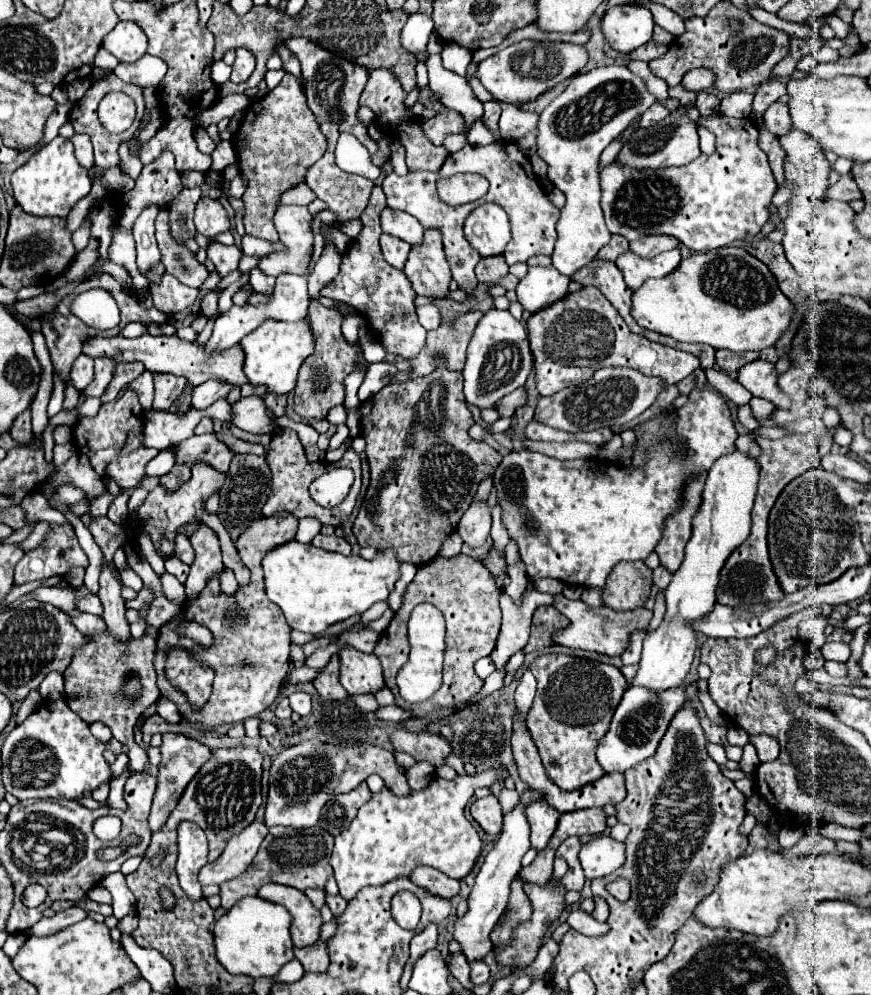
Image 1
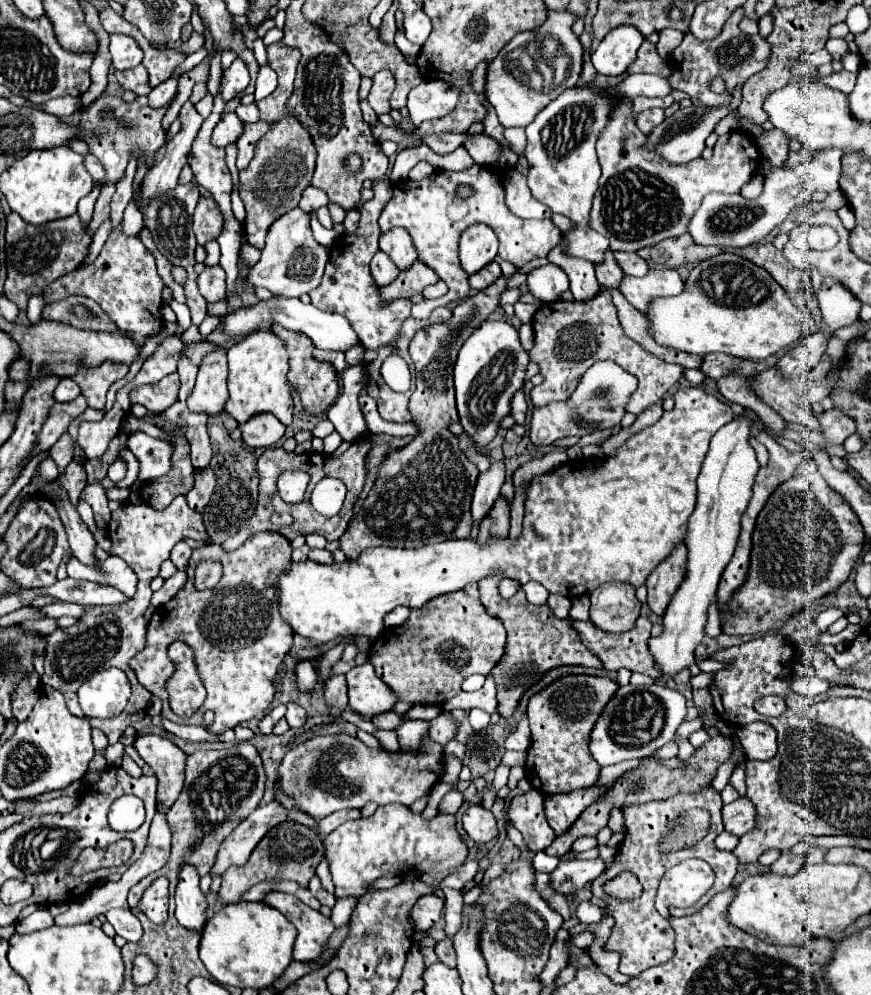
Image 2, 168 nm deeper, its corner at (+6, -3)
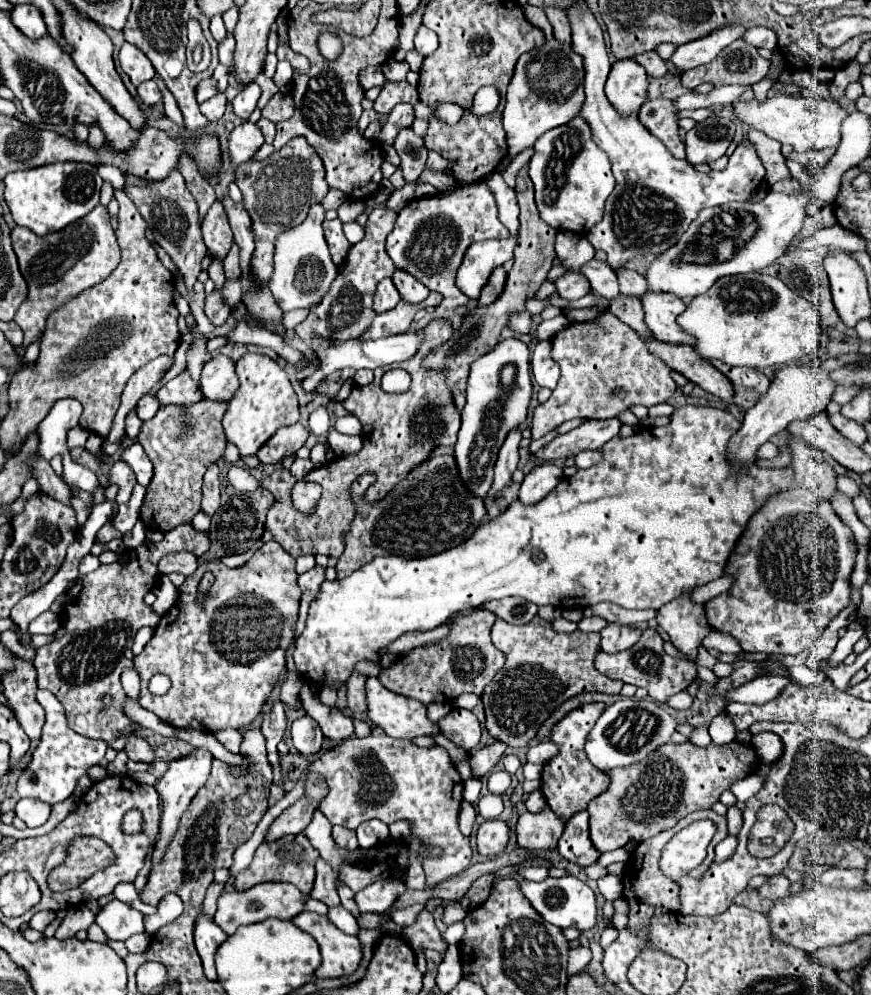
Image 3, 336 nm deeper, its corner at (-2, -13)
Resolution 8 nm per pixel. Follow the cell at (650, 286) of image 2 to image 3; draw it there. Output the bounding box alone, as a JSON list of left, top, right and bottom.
[640,293,694,345]

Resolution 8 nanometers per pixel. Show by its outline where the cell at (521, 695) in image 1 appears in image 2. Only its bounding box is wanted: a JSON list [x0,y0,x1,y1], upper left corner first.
[504,717,530,751]

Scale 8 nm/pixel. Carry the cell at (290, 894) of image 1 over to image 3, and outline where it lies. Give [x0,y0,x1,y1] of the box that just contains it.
[292,911,362,977]

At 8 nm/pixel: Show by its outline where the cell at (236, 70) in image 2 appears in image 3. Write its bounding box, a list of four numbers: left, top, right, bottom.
[232,83,260,119]

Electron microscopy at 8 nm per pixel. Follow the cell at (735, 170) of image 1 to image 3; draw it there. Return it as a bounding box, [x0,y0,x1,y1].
[568,7,764,269]

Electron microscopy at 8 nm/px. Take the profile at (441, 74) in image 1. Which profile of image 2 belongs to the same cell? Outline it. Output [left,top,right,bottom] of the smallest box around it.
[378,165,562,319]

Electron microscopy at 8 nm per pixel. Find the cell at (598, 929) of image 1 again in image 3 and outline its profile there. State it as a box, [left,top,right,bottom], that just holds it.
[568,947,592,975]

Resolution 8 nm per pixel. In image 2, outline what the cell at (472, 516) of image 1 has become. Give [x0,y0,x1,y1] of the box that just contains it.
[472,461,506,525]

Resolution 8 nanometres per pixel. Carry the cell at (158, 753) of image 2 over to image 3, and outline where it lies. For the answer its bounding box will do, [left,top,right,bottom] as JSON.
[124,737,154,765]

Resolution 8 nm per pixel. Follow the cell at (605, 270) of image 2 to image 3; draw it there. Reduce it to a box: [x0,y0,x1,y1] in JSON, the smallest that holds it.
[608,295,648,339]

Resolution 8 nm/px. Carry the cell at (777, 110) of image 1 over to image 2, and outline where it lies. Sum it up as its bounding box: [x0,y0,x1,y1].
[758,129,788,167]

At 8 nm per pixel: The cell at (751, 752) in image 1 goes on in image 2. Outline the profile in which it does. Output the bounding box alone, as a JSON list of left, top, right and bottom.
[730,765,746,797]

